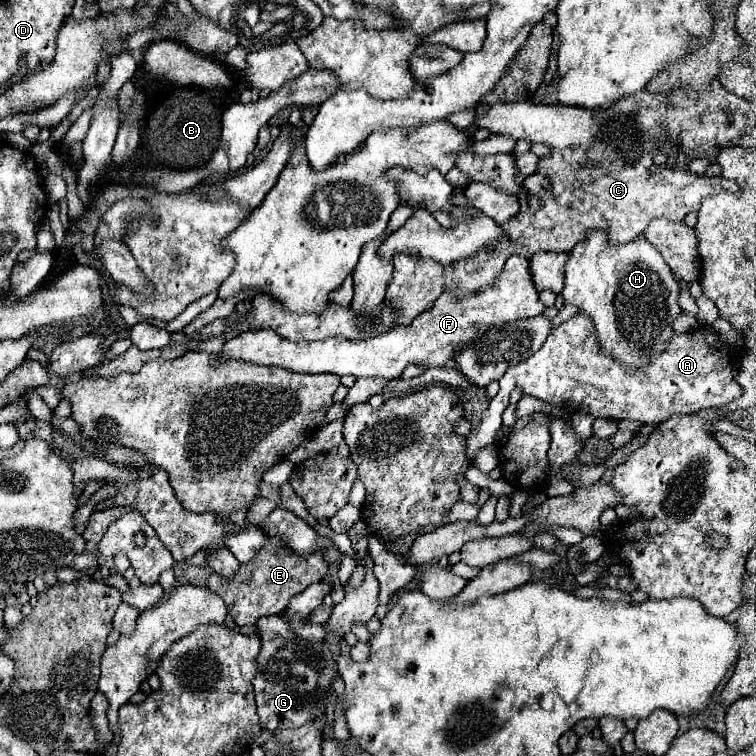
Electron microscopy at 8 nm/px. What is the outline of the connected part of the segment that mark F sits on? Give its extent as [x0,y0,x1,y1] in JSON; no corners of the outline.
[223,257,545,379]

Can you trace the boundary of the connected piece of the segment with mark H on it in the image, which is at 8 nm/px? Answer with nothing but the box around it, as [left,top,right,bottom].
[561,231,681,369]

